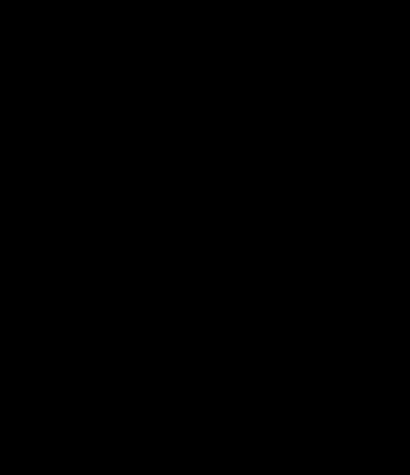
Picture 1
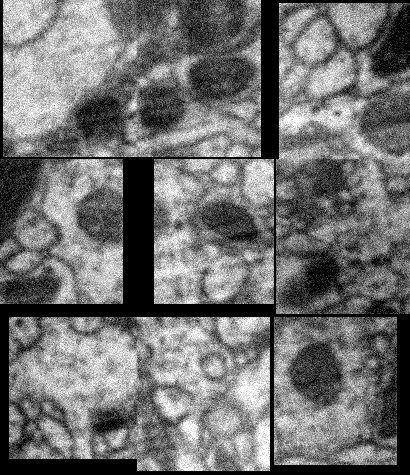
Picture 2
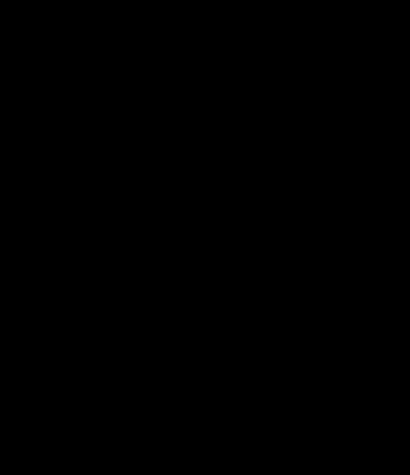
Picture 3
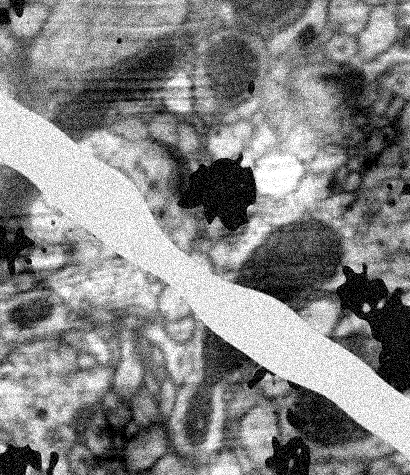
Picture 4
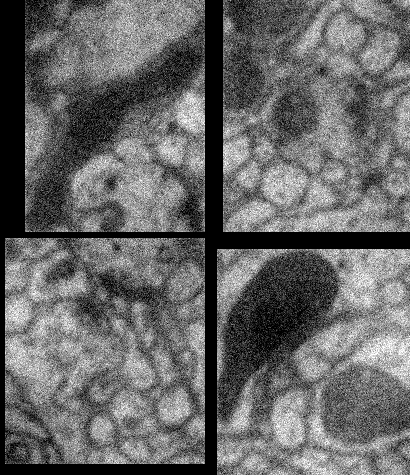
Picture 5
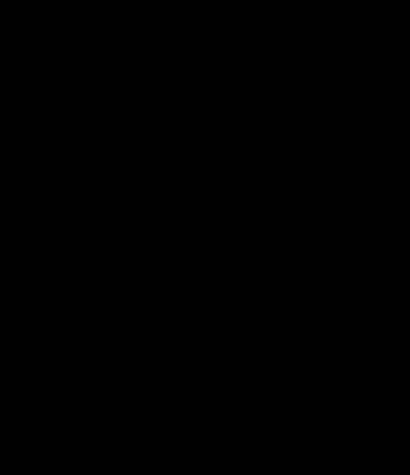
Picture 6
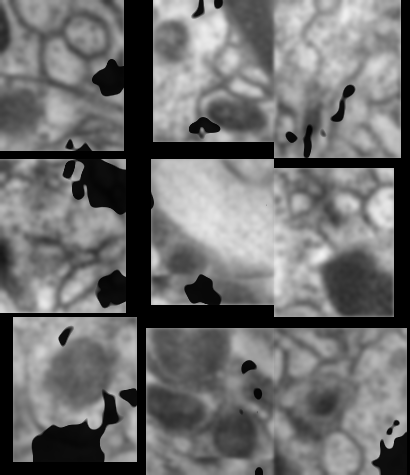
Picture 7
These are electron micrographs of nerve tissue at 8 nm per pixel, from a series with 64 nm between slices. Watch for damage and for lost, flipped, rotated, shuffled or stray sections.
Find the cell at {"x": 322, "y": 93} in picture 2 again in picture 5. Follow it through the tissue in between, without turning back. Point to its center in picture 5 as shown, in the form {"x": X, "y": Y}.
{"x": 385, "y": 48}

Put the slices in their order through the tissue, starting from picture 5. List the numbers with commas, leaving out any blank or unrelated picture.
5, 4, 7, 2

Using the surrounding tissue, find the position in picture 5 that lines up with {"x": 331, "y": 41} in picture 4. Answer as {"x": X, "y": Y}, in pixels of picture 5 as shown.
{"x": 329, "y": 62}

